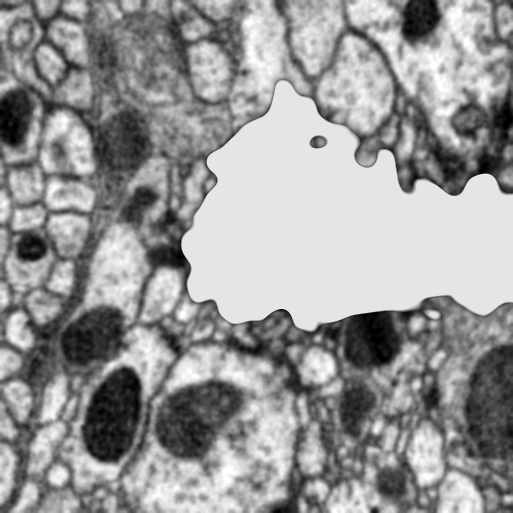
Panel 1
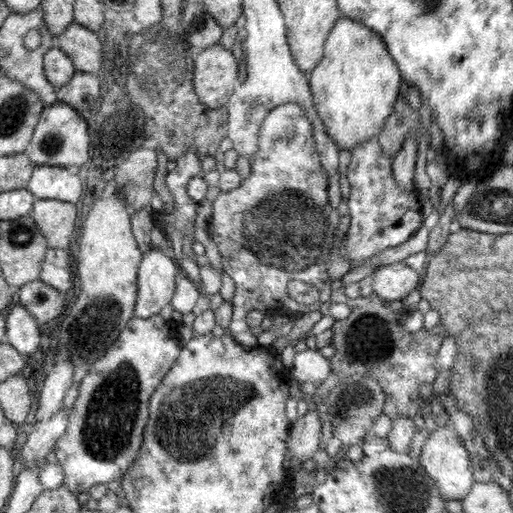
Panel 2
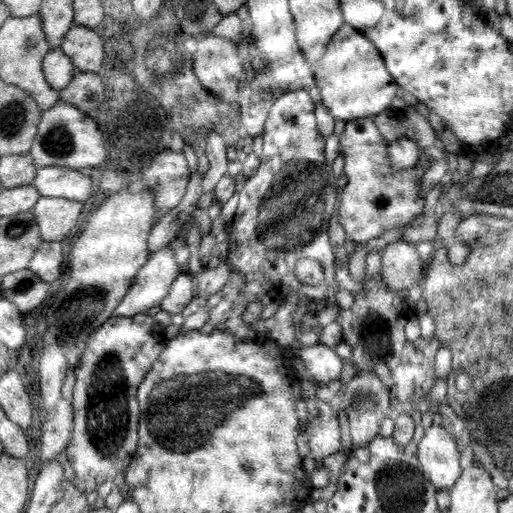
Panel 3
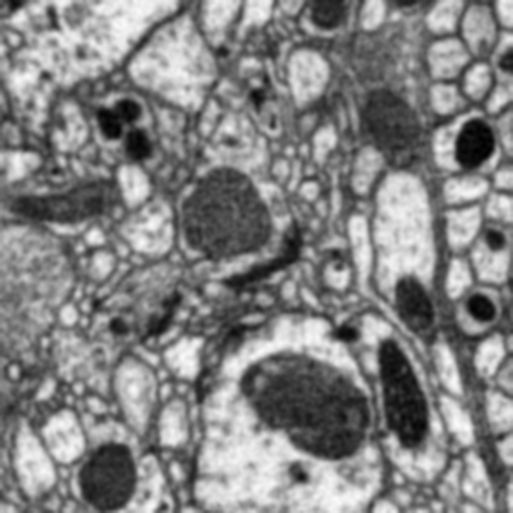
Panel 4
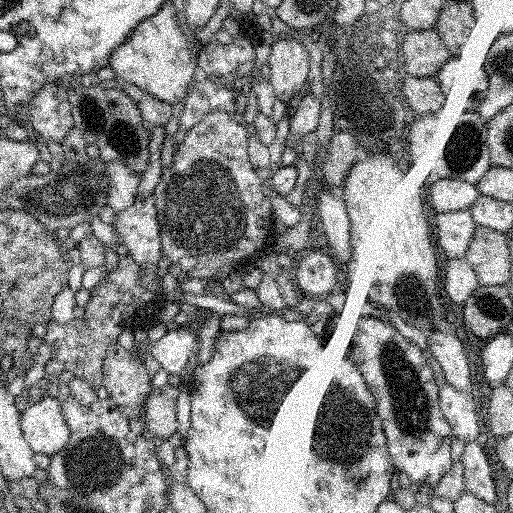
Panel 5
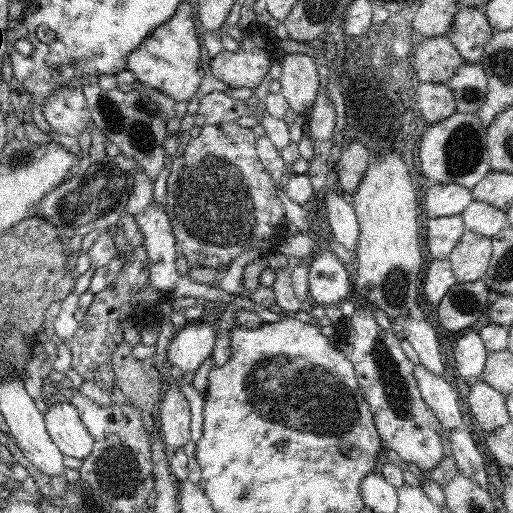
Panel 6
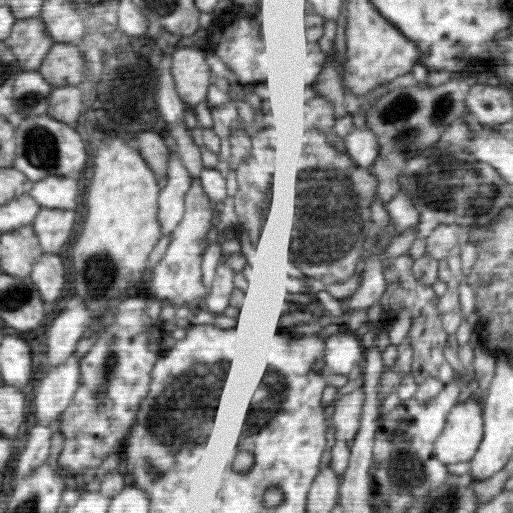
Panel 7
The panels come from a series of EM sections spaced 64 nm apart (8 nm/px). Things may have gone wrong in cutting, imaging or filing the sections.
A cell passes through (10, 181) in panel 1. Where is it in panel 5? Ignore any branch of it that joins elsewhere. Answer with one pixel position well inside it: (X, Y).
(500, 183)

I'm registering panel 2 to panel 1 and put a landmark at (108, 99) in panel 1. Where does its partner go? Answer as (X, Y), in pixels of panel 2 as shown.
(110, 99)

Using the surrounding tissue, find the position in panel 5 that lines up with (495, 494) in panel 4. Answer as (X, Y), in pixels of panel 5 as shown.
(498, 495)

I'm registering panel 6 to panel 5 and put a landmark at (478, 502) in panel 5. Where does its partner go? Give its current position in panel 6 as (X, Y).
(473, 495)

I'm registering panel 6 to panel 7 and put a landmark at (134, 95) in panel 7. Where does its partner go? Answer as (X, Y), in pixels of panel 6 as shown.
(359, 101)

